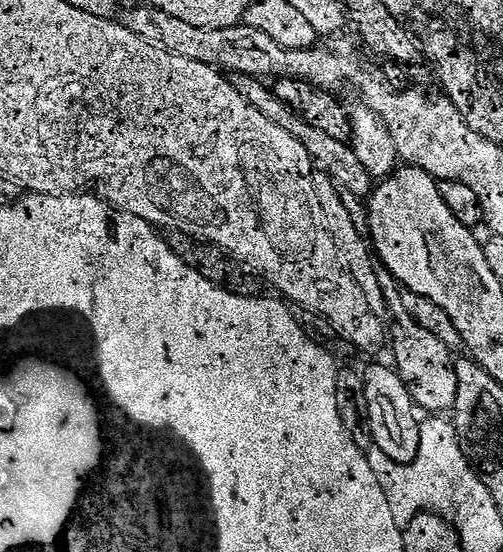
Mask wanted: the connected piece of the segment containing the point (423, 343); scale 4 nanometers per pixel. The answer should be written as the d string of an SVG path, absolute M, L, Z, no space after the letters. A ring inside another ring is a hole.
M380 260L374 261L373 272L379 286L379 294L384 298L389 315L394 322L389 328L389 342L395 358L395 370L408 386L414 403L429 414L445 414L452 411L455 394L458 393L458 379L455 378L454 363L448 346L433 332L425 328L409 312L403 298L404 291L394 275Z

